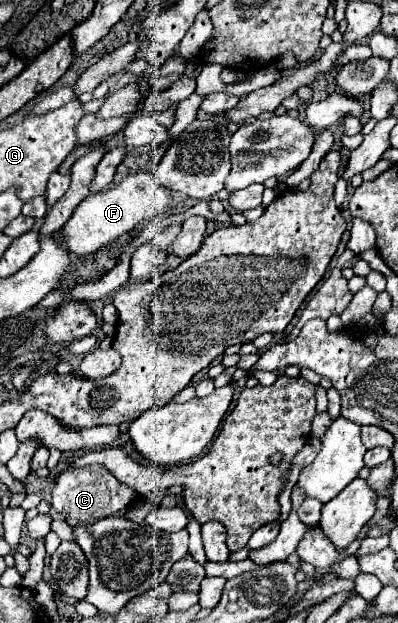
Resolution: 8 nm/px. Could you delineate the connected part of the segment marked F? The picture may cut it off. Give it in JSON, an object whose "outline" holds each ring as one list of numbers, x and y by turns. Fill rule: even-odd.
{"outline":[[147,172,131,174,119,186,87,196,75,208,69,222,57,234,53,234,53,238,79,258,95,254,109,242,117,240,119,236,127,234,129,230,133,230,135,226,163,214,165,208,169,206,167,194,169,194,167,188,161,188,161,184,157,184,157,178,153,174,147,174]]}

